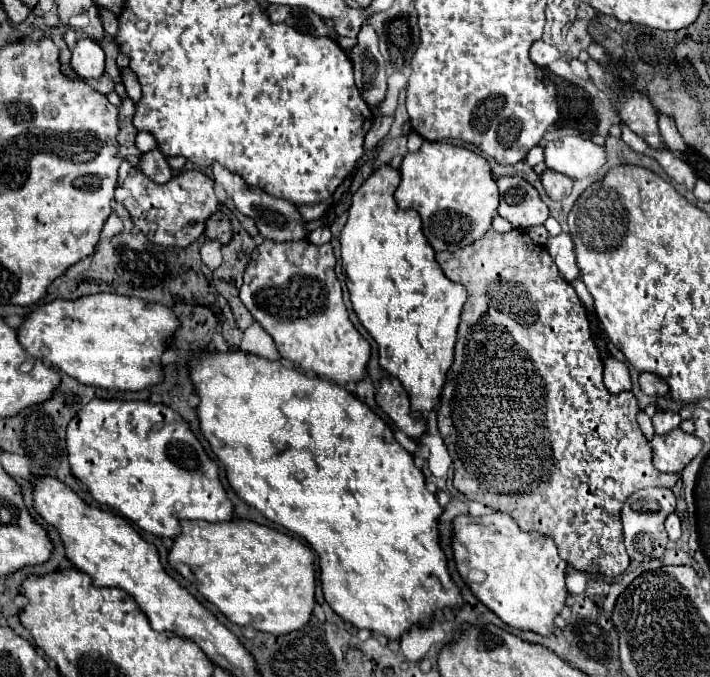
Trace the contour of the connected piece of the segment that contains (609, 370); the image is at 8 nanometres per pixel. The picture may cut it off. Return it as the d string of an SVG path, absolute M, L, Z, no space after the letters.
M612 355L604 359L604 385L614 395L622 393L622 391L632 391L628 367L622 361L614 359Z

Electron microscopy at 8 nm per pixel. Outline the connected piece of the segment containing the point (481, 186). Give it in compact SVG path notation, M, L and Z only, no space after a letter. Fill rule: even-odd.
M424 141L420 151L408 153L400 165L400 185L394 195L398 207L414 209L422 217L422 229L434 251L456 251L480 239L490 227L498 209L498 187L484 157L458 145Z

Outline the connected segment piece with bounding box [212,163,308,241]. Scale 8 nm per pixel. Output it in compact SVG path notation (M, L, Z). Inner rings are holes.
M218 163L212 165L212 171L214 171L214 181L234 201L236 209L240 213L252 217L258 223L258 229L264 235L264 239L270 239L270 241L300 241L300 239L308 237L306 221L302 221L302 215L298 213L296 205L290 205L290 201L282 201L278 197L268 197L266 191L252 187L252 185L246 185L246 181L242 181L242 177L238 173L230 173L228 169L224 169Z

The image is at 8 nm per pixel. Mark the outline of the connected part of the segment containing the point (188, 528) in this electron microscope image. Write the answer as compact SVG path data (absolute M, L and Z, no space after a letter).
M232 519L230 523L182 521L182 533L174 539L168 561L182 577L194 581L198 591L240 627L254 625L258 631L272 635L292 633L310 621L316 605L316 569L312 549L296 537L284 535L266 525L244 519Z

